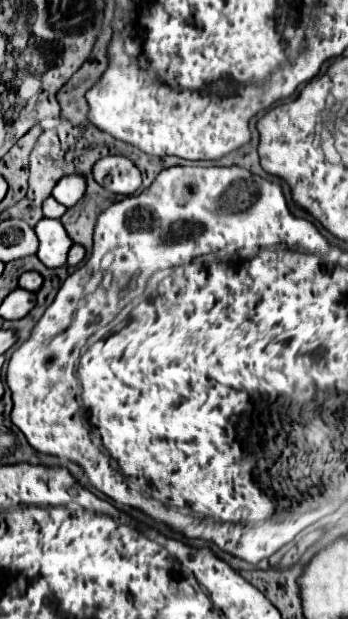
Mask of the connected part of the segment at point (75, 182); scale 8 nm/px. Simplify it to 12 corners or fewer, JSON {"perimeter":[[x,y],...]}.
{"perimeter":[[68,175],[52,191],[62,205],[72,207],[86,191],[82,175]]}

